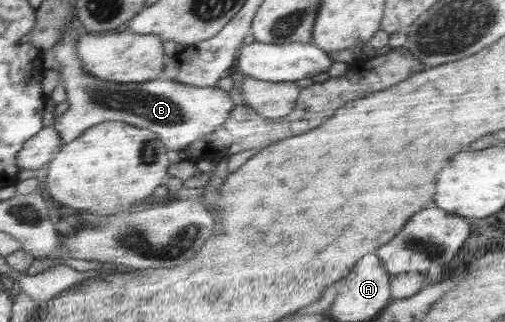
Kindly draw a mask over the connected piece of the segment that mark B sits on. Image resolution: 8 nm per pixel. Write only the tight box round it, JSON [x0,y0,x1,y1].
[52,17,235,151]

